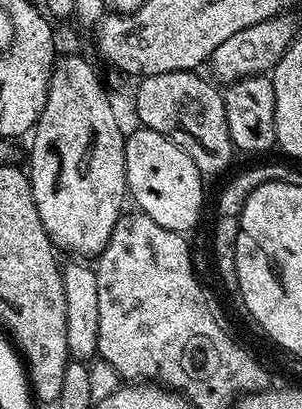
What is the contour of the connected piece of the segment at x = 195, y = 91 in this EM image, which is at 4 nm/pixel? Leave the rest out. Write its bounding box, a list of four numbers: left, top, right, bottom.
[136,70,235,176]

